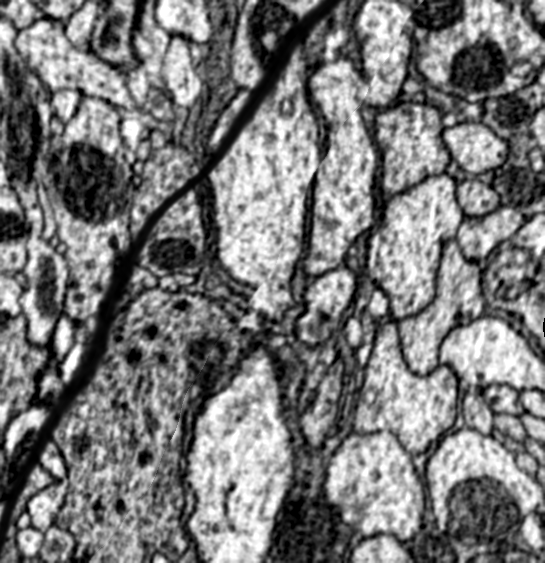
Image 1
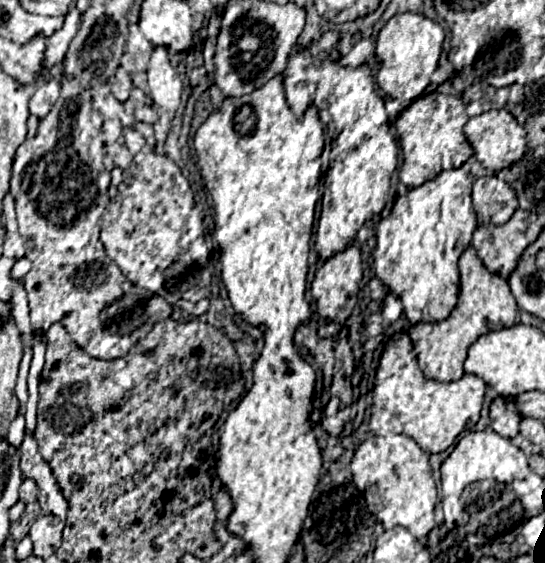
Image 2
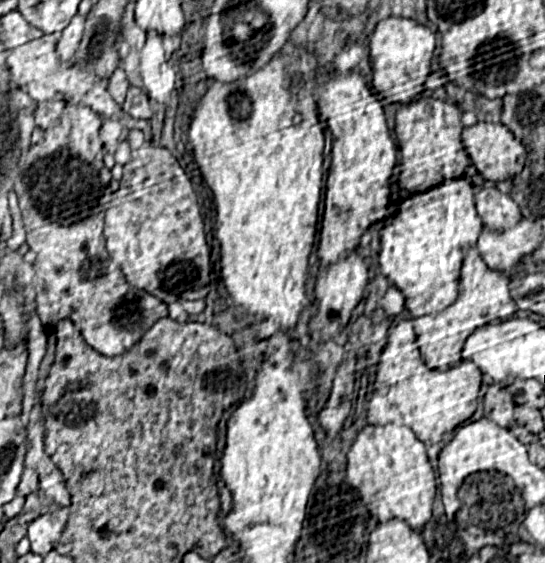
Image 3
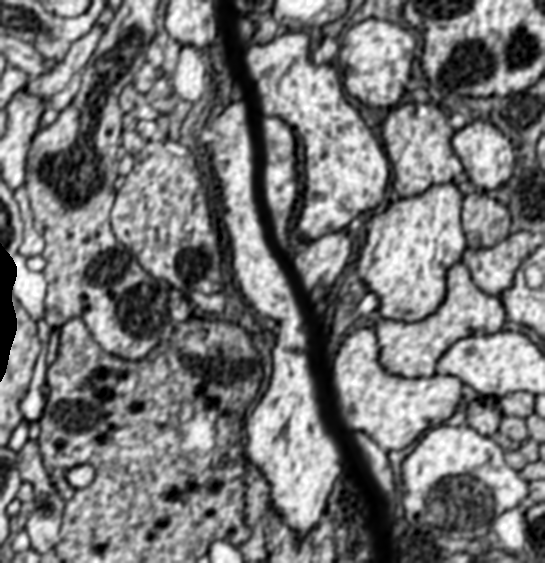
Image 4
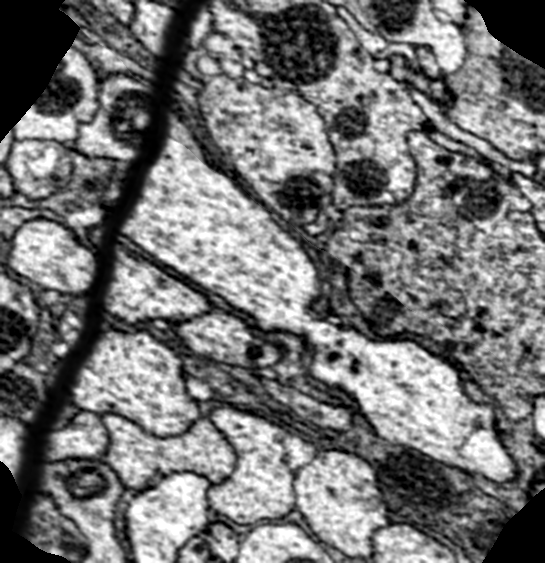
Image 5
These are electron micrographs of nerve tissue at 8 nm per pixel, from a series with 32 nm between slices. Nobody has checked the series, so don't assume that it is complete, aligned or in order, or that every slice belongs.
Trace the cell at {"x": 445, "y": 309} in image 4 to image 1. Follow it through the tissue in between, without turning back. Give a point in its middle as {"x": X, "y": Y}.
{"x": 458, "y": 297}

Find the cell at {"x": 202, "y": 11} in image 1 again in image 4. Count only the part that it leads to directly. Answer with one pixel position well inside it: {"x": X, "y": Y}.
{"x": 189, "y": 20}

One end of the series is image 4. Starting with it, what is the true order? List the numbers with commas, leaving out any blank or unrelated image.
4, 2, 5, 3, 1

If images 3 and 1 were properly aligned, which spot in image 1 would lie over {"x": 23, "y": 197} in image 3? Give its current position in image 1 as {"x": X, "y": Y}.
{"x": 51, "y": 188}

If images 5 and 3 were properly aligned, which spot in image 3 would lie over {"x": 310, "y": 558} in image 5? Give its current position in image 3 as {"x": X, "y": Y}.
{"x": 456, "y": 490}

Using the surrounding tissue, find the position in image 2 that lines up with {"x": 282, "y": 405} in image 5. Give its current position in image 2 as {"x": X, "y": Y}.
{"x": 353, "y": 375}

